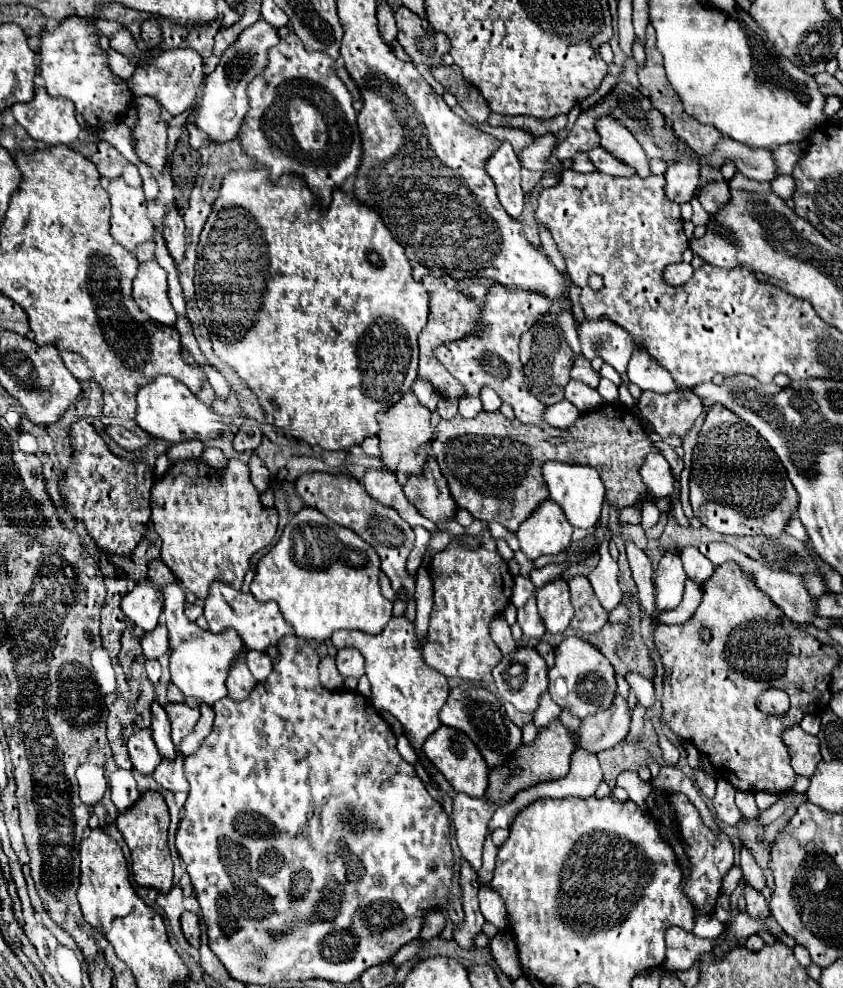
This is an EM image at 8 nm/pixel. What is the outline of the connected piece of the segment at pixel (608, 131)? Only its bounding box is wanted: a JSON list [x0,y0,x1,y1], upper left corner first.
[596,117,650,179]

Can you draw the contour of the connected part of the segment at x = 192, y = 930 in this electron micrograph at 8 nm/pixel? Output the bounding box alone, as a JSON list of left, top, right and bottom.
[180,911,200,949]

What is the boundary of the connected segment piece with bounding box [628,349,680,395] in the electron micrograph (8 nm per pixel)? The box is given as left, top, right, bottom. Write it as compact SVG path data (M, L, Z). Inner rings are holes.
M636 349L632 353L630 365L628 365L628 379L638 385L640 389L648 389L660 395L666 393L674 393L680 391L680 387L676 385L674 377L668 373L668 369L664 369L654 357L650 357L648 353L644 353L644 349Z

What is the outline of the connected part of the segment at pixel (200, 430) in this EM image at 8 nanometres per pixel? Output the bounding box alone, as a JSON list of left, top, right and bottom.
[136,375,228,443]

